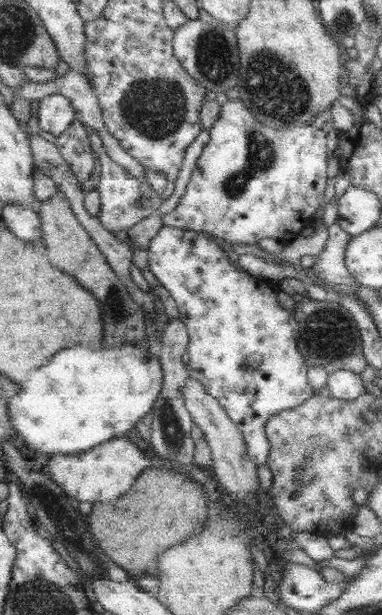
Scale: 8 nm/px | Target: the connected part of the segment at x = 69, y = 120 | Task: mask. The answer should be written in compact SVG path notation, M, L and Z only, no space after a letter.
M62 94L46 96L39 102L37 112L42 129L56 138L77 120L77 110L73 102Z

